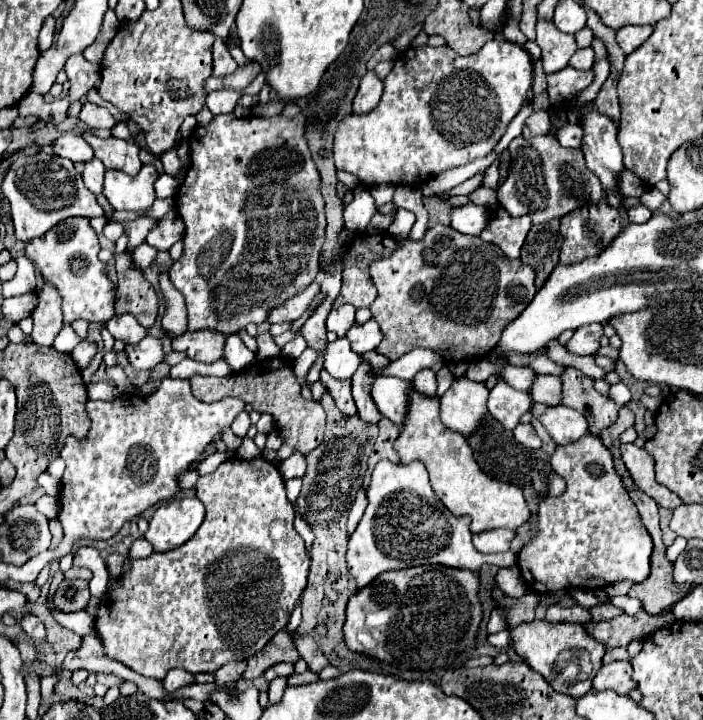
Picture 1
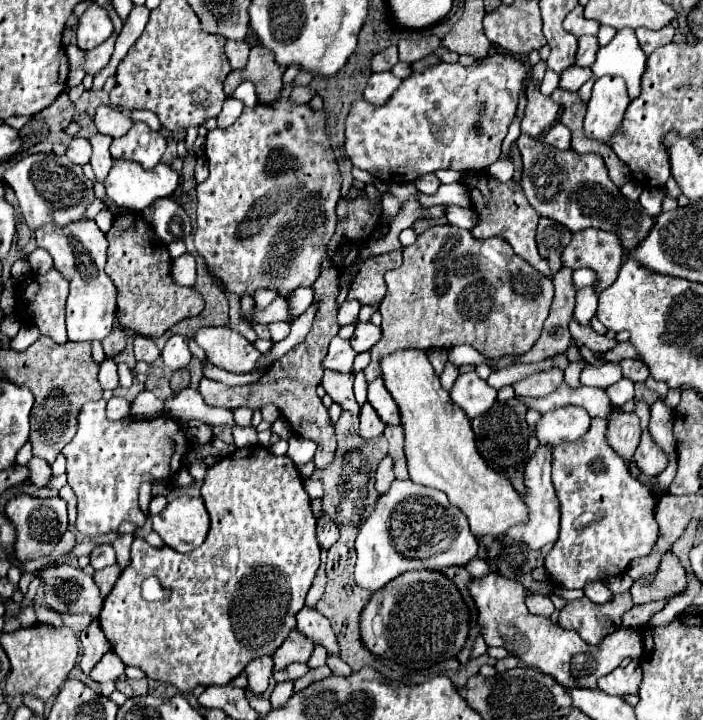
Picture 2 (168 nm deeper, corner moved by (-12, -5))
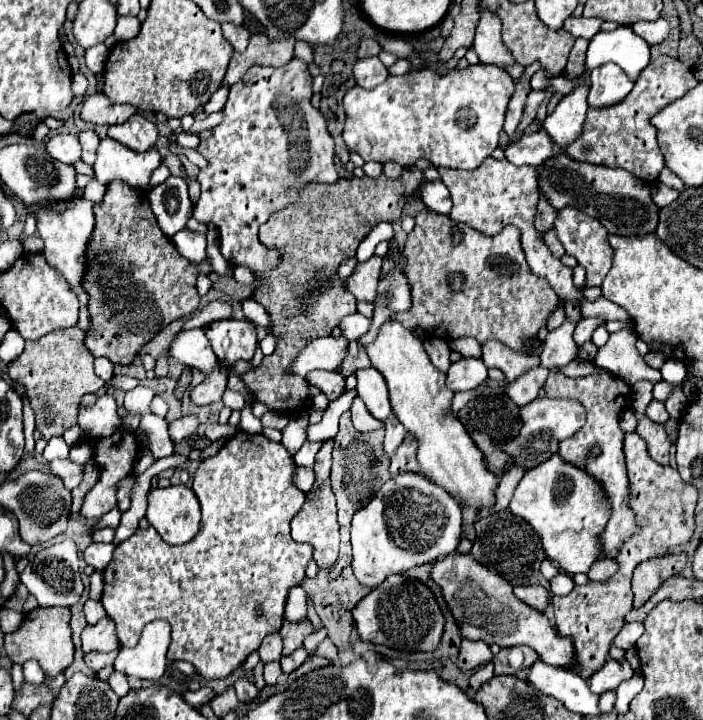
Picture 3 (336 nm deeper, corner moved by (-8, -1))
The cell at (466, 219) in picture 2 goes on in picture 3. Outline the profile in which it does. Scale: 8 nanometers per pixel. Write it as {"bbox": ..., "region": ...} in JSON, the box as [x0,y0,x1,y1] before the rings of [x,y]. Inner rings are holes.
{"bbox":[420,179,452,215],"region":[[[438,179],[438,181],[422,181],[420,183],[420,199],[422,203],[430,209],[430,211],[436,211],[440,215],[448,215],[450,213],[450,207],[452,207],[452,201],[446,193],[446,185]]]}

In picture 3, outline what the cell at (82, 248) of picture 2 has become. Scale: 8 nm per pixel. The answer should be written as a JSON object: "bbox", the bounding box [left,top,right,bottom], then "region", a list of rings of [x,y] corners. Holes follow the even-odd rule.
{"bbox":[36,199,94,331],"region":[[[78,199],[72,207],[64,209],[64,211],[54,211],[54,209],[46,209],[42,207],[36,213],[36,227],[40,237],[44,239],[44,257],[48,259],[50,265],[56,265],[56,269],[60,269],[64,273],[64,277],[70,281],[72,289],[78,293],[80,299],[80,319],[78,319],[78,327],[82,331],[88,331],[88,309],[86,309],[86,291],[82,287],[82,275],[84,275],[84,249],[88,247],[88,237],[92,235],[92,223],[94,223],[94,213],[92,213],[92,203],[86,199]]]}

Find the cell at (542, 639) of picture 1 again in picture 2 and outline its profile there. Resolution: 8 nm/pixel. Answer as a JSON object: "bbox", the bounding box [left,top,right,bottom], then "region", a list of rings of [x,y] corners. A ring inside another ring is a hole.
{"bbox":[468,573,642,689],"region":[[[490,573],[482,579],[472,579],[468,589],[476,601],[480,613],[478,623],[482,627],[486,643],[506,647],[508,653],[522,661],[526,667],[538,667],[542,673],[550,675],[566,689],[596,689],[596,681],[616,669],[622,659],[638,659],[642,655],[640,637],[630,633],[628,629],[618,629],[604,637],[602,643],[588,645],[576,631],[566,631],[546,617],[530,615],[526,609],[526,597],[530,595],[530,591],[514,579]]]}

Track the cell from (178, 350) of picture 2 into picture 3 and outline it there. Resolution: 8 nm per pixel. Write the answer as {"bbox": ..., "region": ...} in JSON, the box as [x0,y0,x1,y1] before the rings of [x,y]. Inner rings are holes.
{"bbox":[170,329,218,375],"region":[[[202,329],[180,331],[170,345],[170,357],[190,369],[202,371],[204,375],[208,375],[218,365],[218,357]]]}

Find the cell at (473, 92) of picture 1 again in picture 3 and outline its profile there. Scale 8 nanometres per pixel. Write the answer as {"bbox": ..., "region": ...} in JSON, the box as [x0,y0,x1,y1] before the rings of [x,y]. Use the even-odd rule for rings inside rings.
{"bbox":[344,65,514,169],"region":[[[468,65],[466,69],[438,75],[432,69],[406,73],[402,77],[388,77],[374,89],[354,85],[344,95],[344,141],[350,151],[356,151],[364,161],[396,161],[402,167],[414,165],[418,159],[428,159],[434,167],[476,169],[498,147],[498,135],[504,125],[504,111],[514,93],[512,77],[496,65]]]}

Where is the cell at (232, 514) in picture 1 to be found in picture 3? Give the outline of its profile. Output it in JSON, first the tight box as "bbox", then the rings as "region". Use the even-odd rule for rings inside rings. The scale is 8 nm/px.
{"bbox":[100,431,312,679],"region":[[[238,431],[232,439],[228,439],[228,443],[214,457],[202,461],[200,467],[194,473],[192,491],[196,493],[196,497],[202,505],[202,521],[200,521],[200,531],[196,533],[196,537],[192,541],[188,541],[184,545],[178,545],[178,547],[172,547],[160,537],[160,533],[154,527],[146,527],[146,529],[138,529],[132,537],[128,537],[120,545],[116,545],[112,561],[104,569],[104,593],[102,593],[100,601],[102,601],[108,617],[116,623],[116,633],[118,633],[118,639],[120,639],[122,647],[134,647],[140,639],[140,631],[150,621],[166,619],[172,625],[172,643],[170,643],[170,649],[168,649],[168,661],[188,661],[198,669],[198,673],[202,677],[220,679],[220,677],[230,675],[236,667],[240,667],[244,663],[244,659],[260,647],[262,639],[268,633],[280,631],[282,621],[284,621],[284,597],[288,595],[288,589],[292,585],[302,583],[306,565],[312,559],[312,547],[304,545],[304,543],[296,543],[290,537],[290,521],[300,511],[300,507],[304,503],[304,497],[306,497],[302,491],[298,491],[292,485],[292,469],[294,469],[292,459],[290,459],[290,455],[288,455],[288,451],[282,443],[274,443],[274,441],[266,439],[264,435],[248,435],[244,431]]]}

